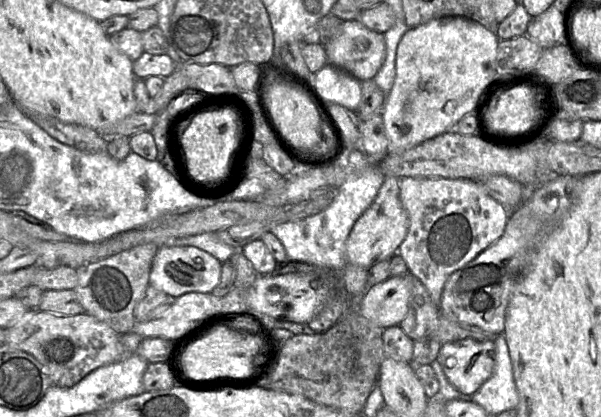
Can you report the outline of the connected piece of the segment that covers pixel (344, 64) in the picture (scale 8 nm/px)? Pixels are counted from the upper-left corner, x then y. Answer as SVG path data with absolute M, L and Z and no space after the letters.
M359 20L344 21L341 29L324 46L328 64L359 81L373 79L386 57L384 34L370 30Z

